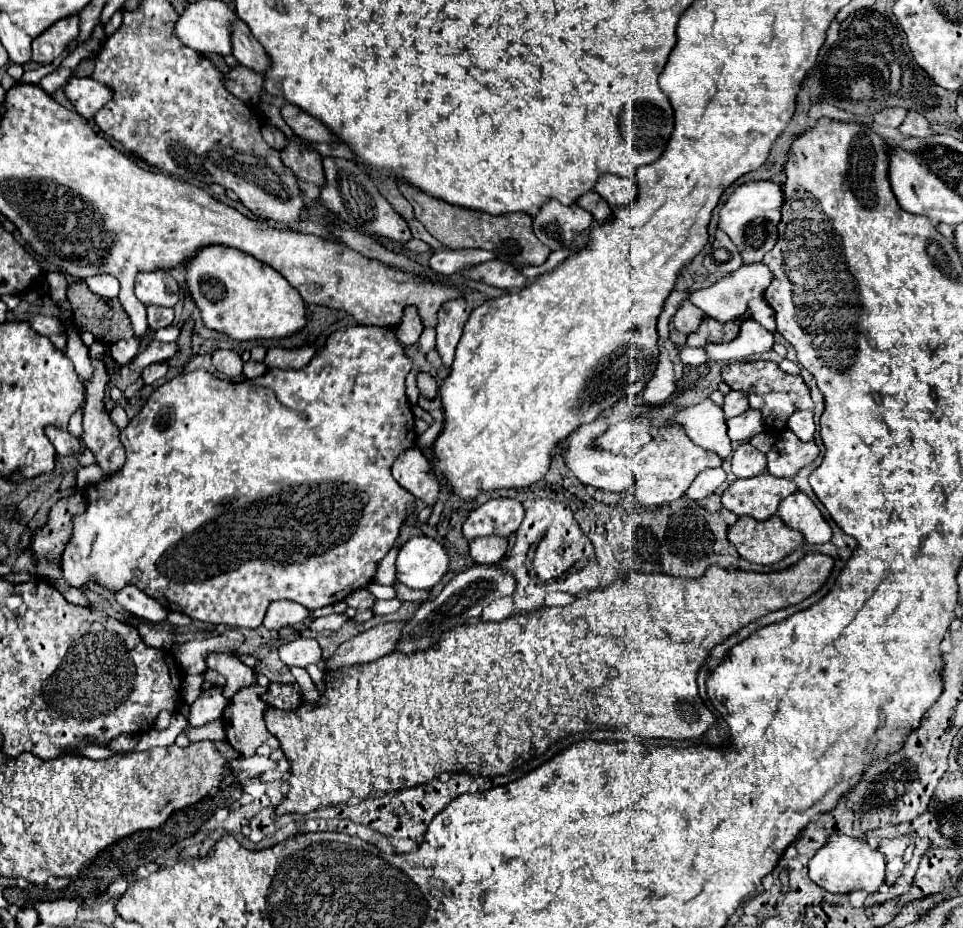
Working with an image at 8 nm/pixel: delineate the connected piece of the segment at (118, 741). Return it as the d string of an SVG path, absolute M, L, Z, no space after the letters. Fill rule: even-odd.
M120 734L118 738L112 738L112 742L104 744L104 748L114 750L114 752L130 752L136 744L140 742L140 736L130 736L130 734ZM134 740L134 742L132 742Z

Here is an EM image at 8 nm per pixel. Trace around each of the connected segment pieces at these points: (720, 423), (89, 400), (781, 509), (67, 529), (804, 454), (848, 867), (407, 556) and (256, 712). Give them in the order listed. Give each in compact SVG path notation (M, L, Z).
M702 400L696 406L680 410L670 422L678 422L684 426L686 434L698 446L716 452L720 458L730 456L730 438L726 434L726 418L722 414L722 406L716 402Z
M92 362L94 366L94 376L92 376L92 384L86 388L86 404L84 404L84 434L82 434L82 440L86 444L86 448L94 454L96 458L96 464L108 474L116 474L120 472L120 468L124 466L124 458L126 458L126 452L124 452L124 446L120 442L120 430L112 424L112 420L108 418L108 414L104 412L104 404L102 404L102 398L104 398L104 386L108 382L108 372L106 368L100 364L100 362Z
M794 492L784 498L778 506L778 516L788 528L802 532L808 544L824 544L832 538L832 528L822 518L814 502L802 492Z
M78 490L78 492L72 494L72 496L60 498L60 500L52 506L52 510L50 510L50 522L34 536L34 546L32 546L32 550L34 550L34 558L36 558L36 566L38 566L40 578L52 582L52 584L62 592L62 596L64 596L68 602L72 602L72 604L76 604L76 606L90 608L90 602L88 602L88 598L84 596L84 592L82 592L80 588L72 588L72 586L64 584L62 572L60 572L60 554L62 554L66 542L70 540L70 534L72 534L72 520L74 520L74 516L78 516L78 514L82 512L82 508L86 508L86 498L84 498L84 492L82 492L82 490Z
M784 428L778 434L770 452L766 454L768 458L766 470L780 478L794 478L798 470L814 462L816 456L818 456L818 448L814 440L802 442L794 432Z
M832 834L828 842L812 856L810 864L810 878L822 886L828 892L834 894L846 894L852 890L866 890L866 892L878 892L884 884L884 856L870 848L864 840L844 836L844 834Z
M410 538L398 552L396 578L408 588L432 588L450 568L448 550L434 538Z
M258 684L246 686L230 700L230 710L228 706L224 710L222 722L228 742L242 756L252 756L252 752L256 752L256 748L270 738L264 722L266 702L260 700L264 692L266 688Z

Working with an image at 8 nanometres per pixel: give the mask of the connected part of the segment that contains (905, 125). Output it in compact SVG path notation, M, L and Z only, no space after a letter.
M910 110L906 114L906 118L900 126L900 132L902 132L902 136L930 136L932 134L928 120L922 114L918 114L916 110Z

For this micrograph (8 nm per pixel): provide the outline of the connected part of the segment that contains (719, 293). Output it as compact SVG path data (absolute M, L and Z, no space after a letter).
M764 262L744 264L742 268L738 268L736 272L728 274L726 278L722 278L716 284L712 284L710 288L692 292L688 296L688 300L694 306L698 306L706 316L716 318L718 322L728 322L728 320L734 320L736 316L740 316L742 312L746 312L748 310L748 302L752 298L762 298L762 294L766 292L766 286L770 286L770 282L772 282L772 274L770 274L770 268Z

